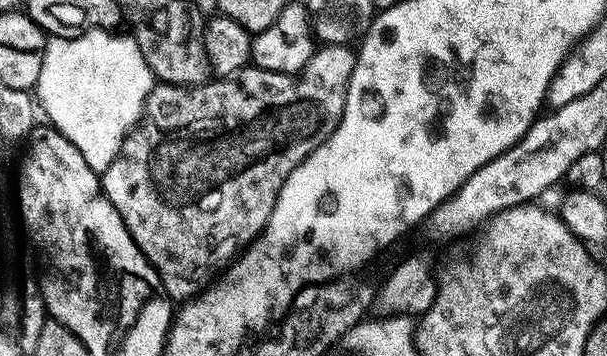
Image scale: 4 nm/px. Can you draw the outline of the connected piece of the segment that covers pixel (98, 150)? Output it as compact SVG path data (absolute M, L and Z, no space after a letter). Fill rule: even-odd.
M95 29L63 41L48 37L40 78L33 89L42 113L44 110L51 121L48 123L72 142L85 156L85 164L96 172L113 164L128 134L142 121L146 98L157 86L134 37L117 33Z

